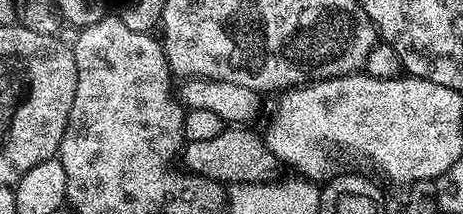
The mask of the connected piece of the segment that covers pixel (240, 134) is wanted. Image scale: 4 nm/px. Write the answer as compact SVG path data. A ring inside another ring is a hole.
M247 126L224 127L217 138L210 142L193 142L187 144L181 152L181 164L186 171L197 172L200 176L207 176L211 180L218 180L227 186L237 184L266 184L274 181L281 169L279 161L267 149L266 139L259 136Z

